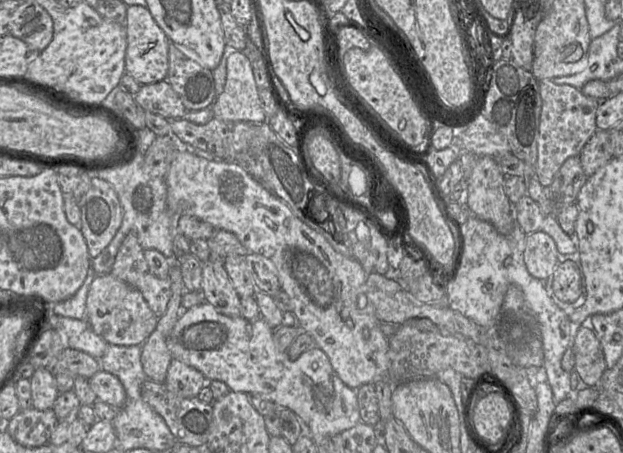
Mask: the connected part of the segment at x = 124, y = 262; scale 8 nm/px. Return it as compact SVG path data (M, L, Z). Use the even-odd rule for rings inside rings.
M130 231L124 238L112 266L111 275L137 288L143 295L150 309L160 318L167 310L171 298L171 281L168 278L158 278L149 269L144 256L144 249L138 242L135 231Z

